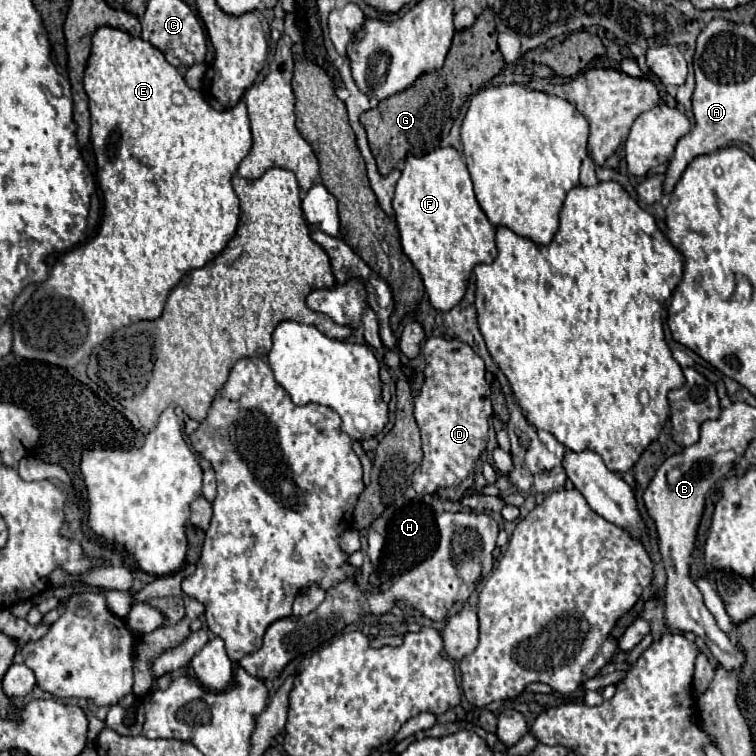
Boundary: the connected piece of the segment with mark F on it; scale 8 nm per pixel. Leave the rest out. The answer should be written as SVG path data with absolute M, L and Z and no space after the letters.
M437 148L423 158L407 156L405 168L401 172L401 178L395 188L395 198L393 198L393 208L397 216L397 228L401 232L401 246L413 266L419 270L425 292L429 296L429 304L439 310L447 312L455 308L465 292L467 284L471 278L471 272L477 264L489 264L497 256L497 246L495 246L495 228L487 220L485 212L475 200L473 194L473 184L471 176L467 172L467 166L461 158L461 154L455 148Z

